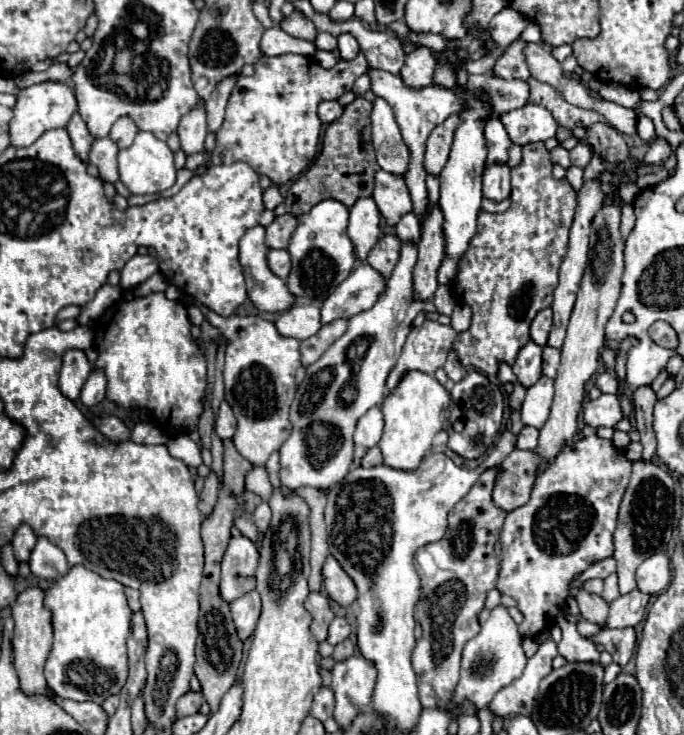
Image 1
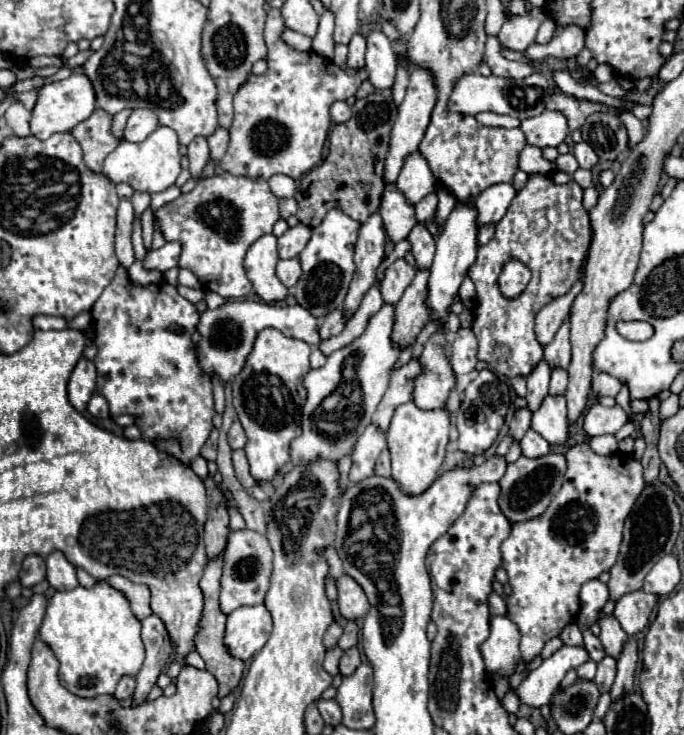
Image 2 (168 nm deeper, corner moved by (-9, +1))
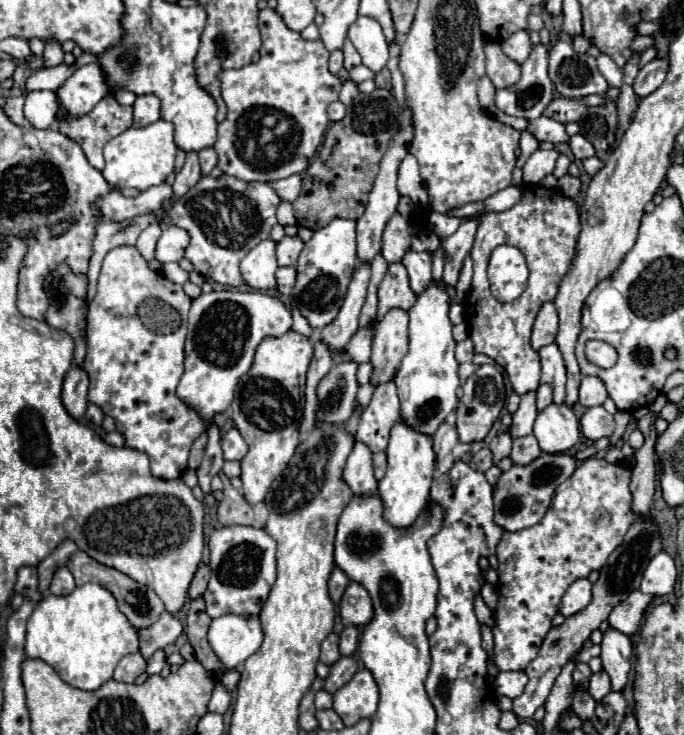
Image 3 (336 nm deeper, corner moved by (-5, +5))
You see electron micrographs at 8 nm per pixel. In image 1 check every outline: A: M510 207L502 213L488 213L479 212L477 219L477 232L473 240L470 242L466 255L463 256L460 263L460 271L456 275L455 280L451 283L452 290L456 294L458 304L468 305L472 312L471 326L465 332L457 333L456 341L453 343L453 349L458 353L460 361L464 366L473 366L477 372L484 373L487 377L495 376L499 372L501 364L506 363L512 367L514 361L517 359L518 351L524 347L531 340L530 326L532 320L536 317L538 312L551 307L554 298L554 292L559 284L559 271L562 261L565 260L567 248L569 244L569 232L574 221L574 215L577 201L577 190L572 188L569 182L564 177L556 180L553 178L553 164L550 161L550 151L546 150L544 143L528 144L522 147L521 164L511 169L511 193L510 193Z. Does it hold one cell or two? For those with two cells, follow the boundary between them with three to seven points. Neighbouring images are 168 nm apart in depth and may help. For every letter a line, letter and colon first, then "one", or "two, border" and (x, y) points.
A: one

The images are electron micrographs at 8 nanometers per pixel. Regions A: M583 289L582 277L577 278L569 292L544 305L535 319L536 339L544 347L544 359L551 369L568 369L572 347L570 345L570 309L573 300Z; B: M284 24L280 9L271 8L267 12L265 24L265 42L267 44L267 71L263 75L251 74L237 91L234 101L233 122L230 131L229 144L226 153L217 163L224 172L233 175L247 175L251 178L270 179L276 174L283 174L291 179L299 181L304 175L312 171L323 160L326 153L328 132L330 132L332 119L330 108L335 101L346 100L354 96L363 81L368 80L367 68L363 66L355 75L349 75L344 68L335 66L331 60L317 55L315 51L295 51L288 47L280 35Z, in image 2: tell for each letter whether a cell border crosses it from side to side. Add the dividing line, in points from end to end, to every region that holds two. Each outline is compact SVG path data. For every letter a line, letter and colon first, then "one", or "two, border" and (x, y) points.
A: two, border (569, 318), (558, 327), (554, 337), (544, 348)
B: one

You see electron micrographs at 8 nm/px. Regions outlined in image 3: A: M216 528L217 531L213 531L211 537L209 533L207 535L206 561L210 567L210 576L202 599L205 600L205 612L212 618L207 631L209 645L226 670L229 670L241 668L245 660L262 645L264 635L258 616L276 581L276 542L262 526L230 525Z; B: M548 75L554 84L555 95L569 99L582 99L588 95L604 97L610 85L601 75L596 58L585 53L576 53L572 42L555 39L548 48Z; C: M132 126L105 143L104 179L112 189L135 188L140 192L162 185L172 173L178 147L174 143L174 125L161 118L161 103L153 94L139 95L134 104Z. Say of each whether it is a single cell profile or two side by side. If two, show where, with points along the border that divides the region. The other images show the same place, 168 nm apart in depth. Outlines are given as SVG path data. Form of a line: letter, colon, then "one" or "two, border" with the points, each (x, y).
A: two, border (257, 617), (228, 613), (212, 618)
B: one
C: two, border (160, 118), (145, 126), (132, 126)

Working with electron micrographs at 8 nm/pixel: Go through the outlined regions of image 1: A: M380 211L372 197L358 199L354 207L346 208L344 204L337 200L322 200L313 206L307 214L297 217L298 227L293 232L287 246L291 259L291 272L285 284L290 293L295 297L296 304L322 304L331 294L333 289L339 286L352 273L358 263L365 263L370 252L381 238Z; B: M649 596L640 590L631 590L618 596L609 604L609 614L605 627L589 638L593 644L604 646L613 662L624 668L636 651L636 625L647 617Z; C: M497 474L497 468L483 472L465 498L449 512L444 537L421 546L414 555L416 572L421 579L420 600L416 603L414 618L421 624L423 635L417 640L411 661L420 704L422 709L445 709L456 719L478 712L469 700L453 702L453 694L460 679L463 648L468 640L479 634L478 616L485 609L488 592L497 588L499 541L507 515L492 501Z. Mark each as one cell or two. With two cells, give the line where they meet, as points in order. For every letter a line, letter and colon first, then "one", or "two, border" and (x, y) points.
A: two, border (349, 209), (346, 233), (353, 246), (353, 256), (358, 262)
B: two, border (605, 627), (620, 628), (631, 626), (634, 628)
C: one

